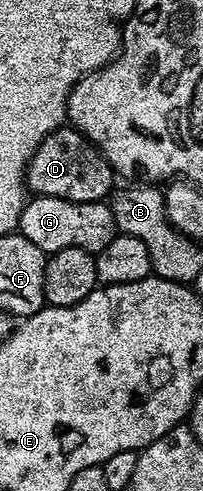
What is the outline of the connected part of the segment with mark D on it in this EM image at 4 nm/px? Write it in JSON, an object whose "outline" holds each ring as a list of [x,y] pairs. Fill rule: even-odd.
{"outline":[[[72,127],[51,131],[31,155],[27,170],[27,189],[39,197],[68,201],[105,201],[114,192],[115,174],[98,149]]]}

